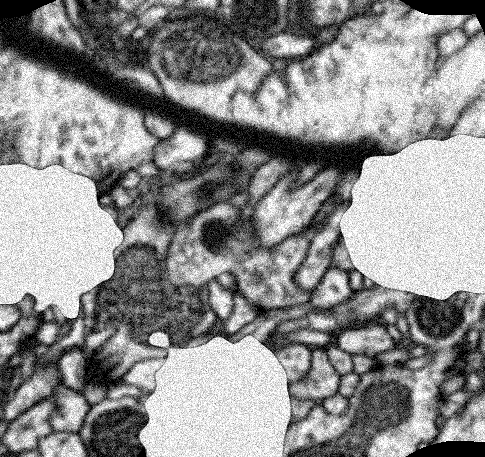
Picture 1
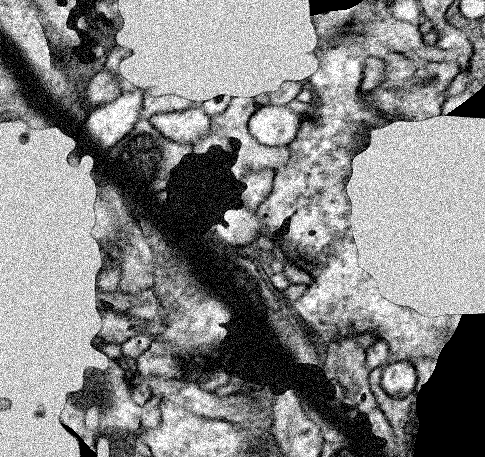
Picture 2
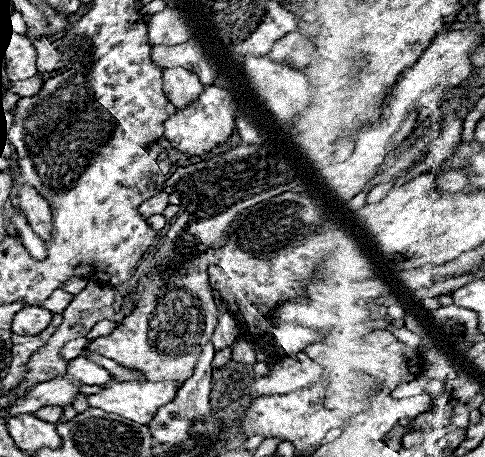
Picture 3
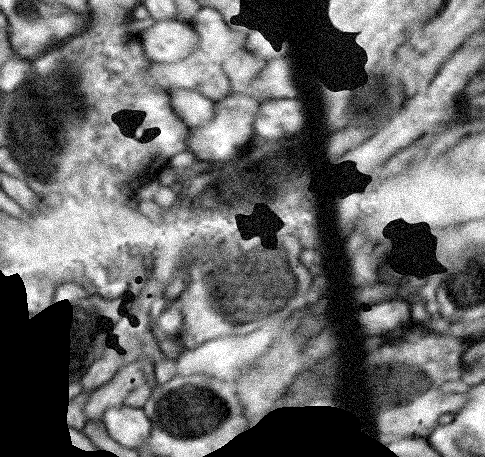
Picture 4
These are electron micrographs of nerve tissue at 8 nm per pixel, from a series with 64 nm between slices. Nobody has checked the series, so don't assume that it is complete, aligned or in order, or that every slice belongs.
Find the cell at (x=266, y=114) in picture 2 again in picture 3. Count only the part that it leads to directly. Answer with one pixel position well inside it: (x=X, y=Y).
(x=169, y=25)

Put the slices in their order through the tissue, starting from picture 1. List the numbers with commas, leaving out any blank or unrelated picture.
1, 4, 2, 3

